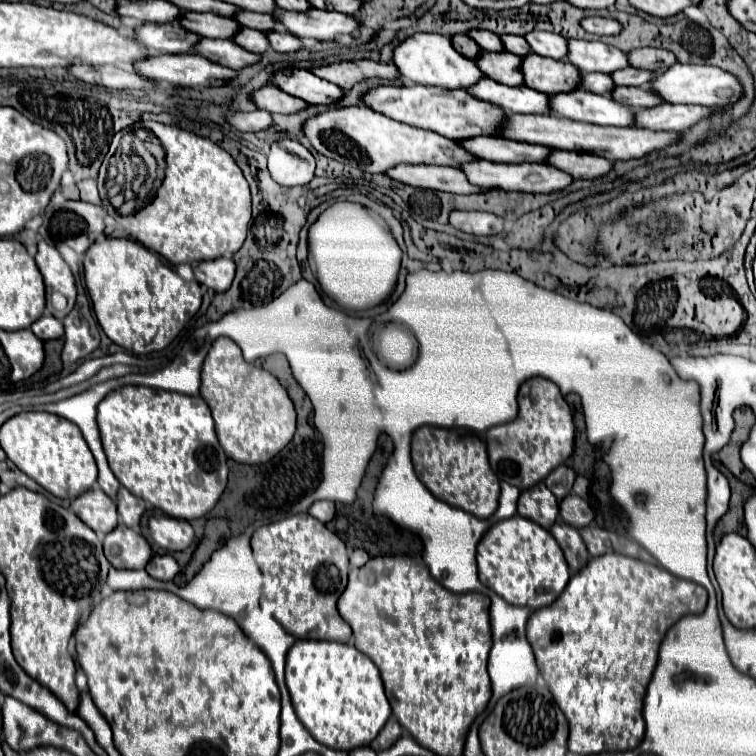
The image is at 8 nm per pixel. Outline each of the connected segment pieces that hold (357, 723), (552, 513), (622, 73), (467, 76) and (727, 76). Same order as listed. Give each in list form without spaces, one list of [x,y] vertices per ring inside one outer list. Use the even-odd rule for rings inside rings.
[[[297,639],[287,653],[285,683],[299,721],[331,749],[351,751],[369,745],[391,715],[375,663],[347,643]]]
[[[537,483],[535,487],[521,491],[521,497],[517,501],[517,513],[525,519],[539,523],[543,529],[549,529],[559,515],[559,501],[545,487],[545,483]]]
[[[625,67],[625,69],[617,69],[611,73],[611,79],[615,85],[647,85],[657,73],[651,71],[643,71],[643,69],[633,69],[633,67]]]
[[[415,33],[407,39],[403,39],[399,45],[393,47],[393,65],[399,69],[399,75],[403,81],[407,83],[419,83],[419,85],[437,85],[437,87],[445,87],[445,89],[465,89],[471,83],[475,83],[475,79],[481,79],[481,71],[475,69],[475,61],[467,59],[463,55],[459,55],[453,47],[451,41],[443,35],[437,33]]]
[[[675,63],[667,71],[657,75],[649,83],[649,91],[659,99],[663,99],[665,103],[691,103],[707,107],[733,103],[741,97],[741,85],[731,73],[725,73],[719,67],[711,65],[685,65],[685,63]]]

